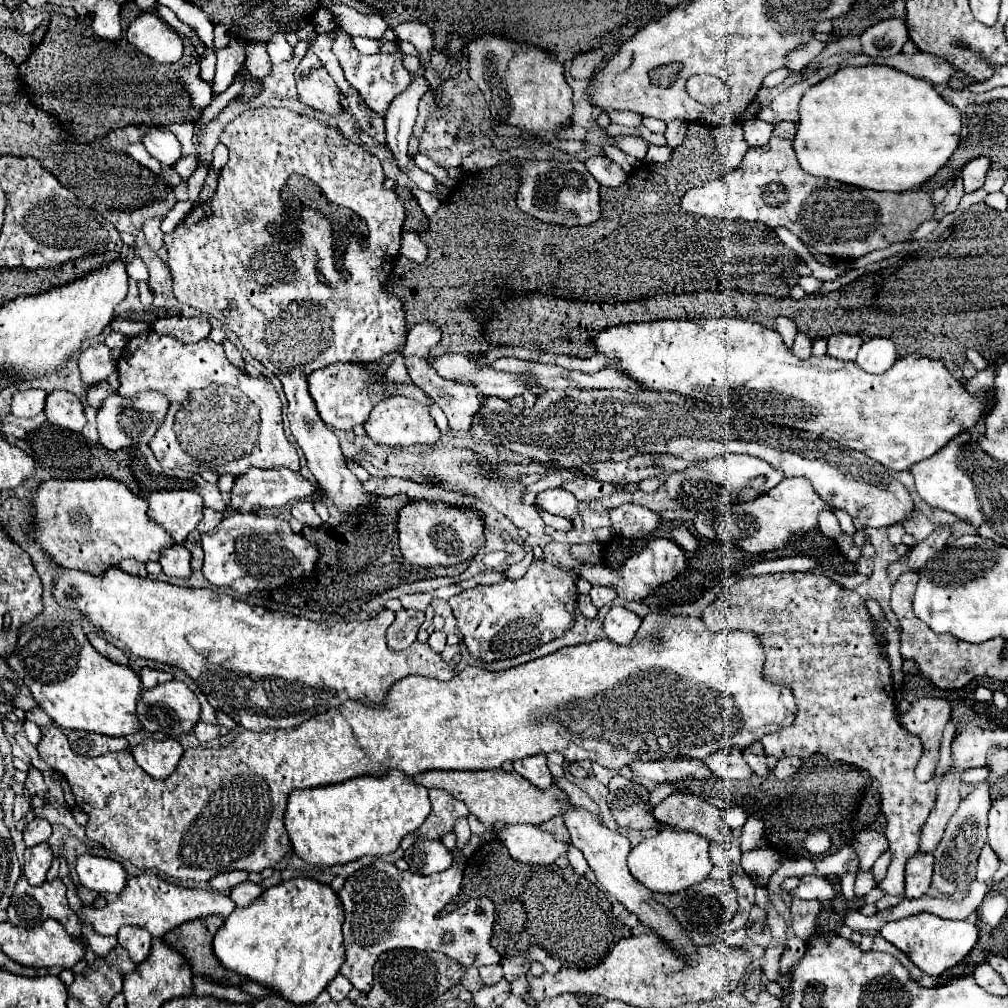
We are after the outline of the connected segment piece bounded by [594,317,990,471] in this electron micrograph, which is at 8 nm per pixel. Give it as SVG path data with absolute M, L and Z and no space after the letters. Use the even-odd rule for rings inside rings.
M708 317L700 319L700 323L666 319L618 325L600 331L594 337L594 349L614 361L610 363L614 369L634 377L634 381L648 391L670 391L690 399L702 399L710 405L732 407L774 425L812 431L824 439L842 441L846 447L862 451L870 459L894 471L910 469L914 463L934 455L938 447L944 447L954 435L968 431L978 417L990 409L990 403L984 403L982 395L966 393L964 385L948 373L942 361L910 354L898 359L890 371L870 375L850 361L830 357L798 359L790 355L774 329L754 321L736 321L728 317ZM678 369L686 381L678 381Z

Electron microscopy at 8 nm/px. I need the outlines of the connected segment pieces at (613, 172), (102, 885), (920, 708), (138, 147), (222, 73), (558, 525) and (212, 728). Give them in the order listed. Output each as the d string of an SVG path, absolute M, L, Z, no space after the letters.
M590 157L584 161L586 169L590 171L590 175L604 187L618 187L626 181L626 173L608 157Z
M82 855L76 861L76 873L80 883L98 893L116 893L120 895L128 887L128 875L118 861Z
M924 697L916 701L908 713L902 715L902 725L912 735L918 735L924 745L924 753L916 767L918 781L930 781L938 765L938 749L944 727L950 719L950 703L946 699Z
M136 143L132 147L128 147L128 155L134 157L140 165L144 165L146 169L150 169L154 175L160 175L162 173L162 167L160 167L160 161L156 161L146 149L142 143Z
M232 39L228 47L224 47L222 51L216 51L216 77L214 77L214 85L212 85L212 93L220 95L224 93L232 81L234 81L234 73L236 69L244 63L244 41Z
M538 509L538 513L542 515L544 523L546 523L546 525L550 525L552 529L556 529L556 531L564 531L564 533L568 533L568 531L572 531L572 529L574 529L574 525L570 523L570 519L562 519L562 517L554 517L554 515L550 515L550 513L542 511L542 509Z
M200 721L200 723L196 723L196 727L194 727L194 735L196 735L200 741L212 741L212 739L216 739L216 737L222 735L222 727Z

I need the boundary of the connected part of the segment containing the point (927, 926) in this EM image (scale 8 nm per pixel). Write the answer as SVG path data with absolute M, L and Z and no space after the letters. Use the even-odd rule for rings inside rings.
M918 913L918 915L910 915L900 921L894 921L894 923L886 923L880 929L880 935L886 941L894 943L900 951L904 951L910 957L910 961L916 967L920 967L924 973L942 975L946 969L954 967L970 953L970 949L976 945L978 929L976 929L976 925L972 925L968 921L942 919L934 913Z

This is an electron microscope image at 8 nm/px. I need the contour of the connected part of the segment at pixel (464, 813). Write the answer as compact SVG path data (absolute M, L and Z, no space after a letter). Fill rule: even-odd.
M442 789L430 791L430 803L432 803L432 811L428 819L422 823L422 827L416 829L420 841L440 839L444 833L454 831L454 823L460 817L468 817L468 807Z

